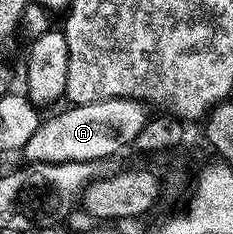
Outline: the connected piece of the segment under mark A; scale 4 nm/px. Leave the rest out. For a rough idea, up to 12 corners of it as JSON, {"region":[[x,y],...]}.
{"region":[[128,97],[41,122],[27,162],[102,161],[133,146],[148,109]]}

